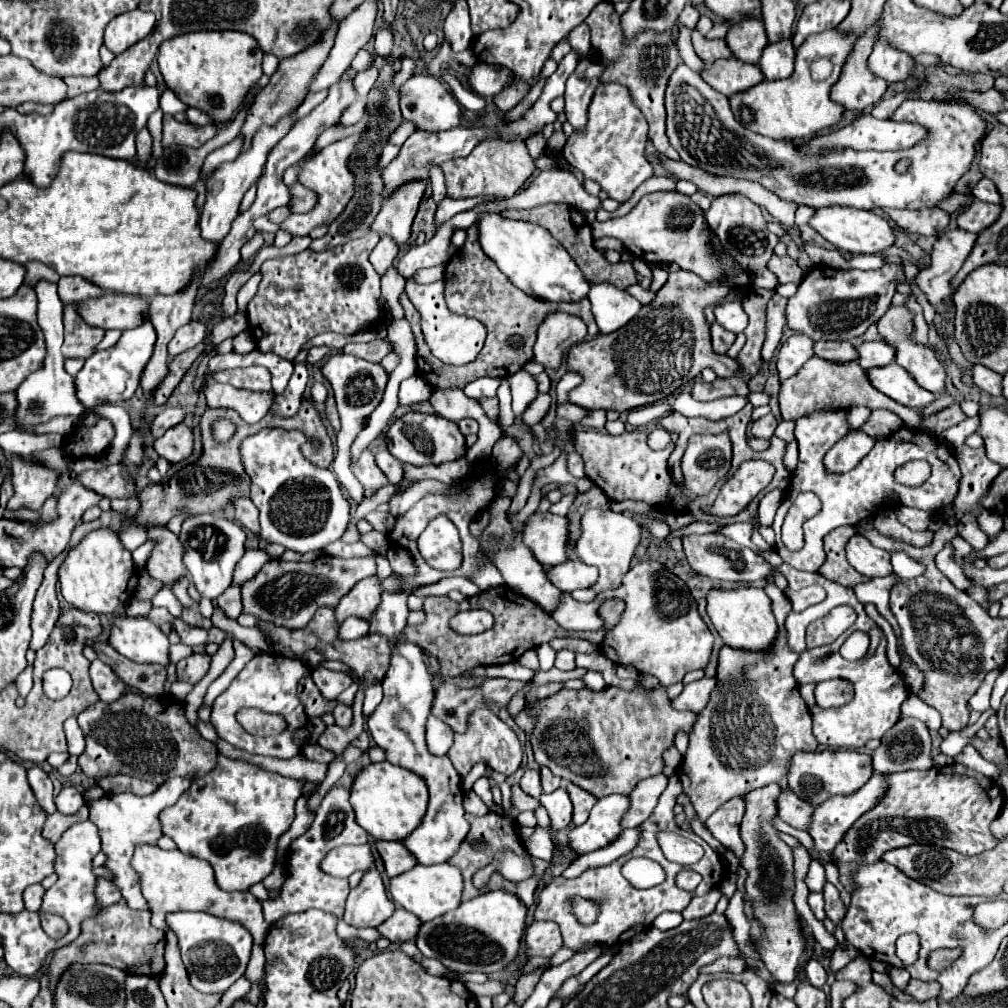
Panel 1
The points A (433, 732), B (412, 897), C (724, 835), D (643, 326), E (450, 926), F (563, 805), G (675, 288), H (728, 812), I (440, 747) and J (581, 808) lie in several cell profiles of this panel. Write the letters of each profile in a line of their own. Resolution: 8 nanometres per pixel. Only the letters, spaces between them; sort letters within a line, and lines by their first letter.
A I
B
C H
D G
E
F
J

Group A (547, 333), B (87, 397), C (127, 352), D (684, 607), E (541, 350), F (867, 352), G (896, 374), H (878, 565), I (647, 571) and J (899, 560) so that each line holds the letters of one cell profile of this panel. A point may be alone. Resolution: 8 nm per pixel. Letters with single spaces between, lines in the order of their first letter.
A E
B C
D I
F
G
H
J

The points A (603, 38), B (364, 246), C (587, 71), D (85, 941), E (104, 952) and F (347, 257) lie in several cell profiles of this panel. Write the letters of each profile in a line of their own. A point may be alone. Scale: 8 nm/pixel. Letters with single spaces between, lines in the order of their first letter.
A
B F
C
D E

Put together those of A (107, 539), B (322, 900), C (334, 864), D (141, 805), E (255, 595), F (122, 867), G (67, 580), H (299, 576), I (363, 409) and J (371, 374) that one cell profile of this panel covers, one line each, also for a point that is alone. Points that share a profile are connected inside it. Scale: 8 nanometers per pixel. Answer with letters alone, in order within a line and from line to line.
A G
B
C
D F
E H
I J

